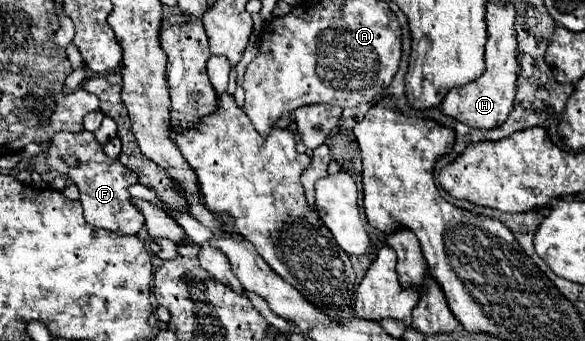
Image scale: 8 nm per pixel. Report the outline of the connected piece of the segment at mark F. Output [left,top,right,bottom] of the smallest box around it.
[47,131,143,235]

